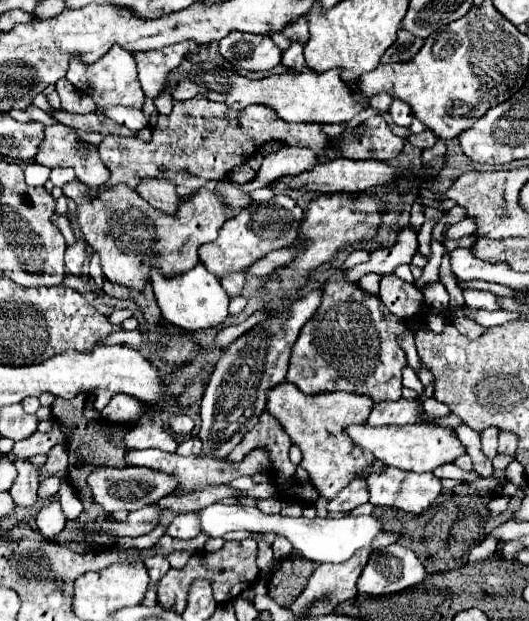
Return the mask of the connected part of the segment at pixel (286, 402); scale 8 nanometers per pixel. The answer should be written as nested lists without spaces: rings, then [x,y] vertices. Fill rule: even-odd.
[[[287,381],[281,383],[281,387],[273,387],[273,391],[269,391],[267,403],[267,411],[277,417],[291,441],[303,451],[301,467],[309,473],[311,483],[317,487],[317,491],[327,499],[333,499],[345,487],[345,483],[355,479],[363,469],[367,469],[375,461],[373,453],[363,451],[355,443],[351,451],[351,439],[349,435],[345,435],[345,429],[349,425],[363,425],[371,409],[373,401],[369,395],[337,391],[327,395],[313,395],[313,399],[309,399]]]

